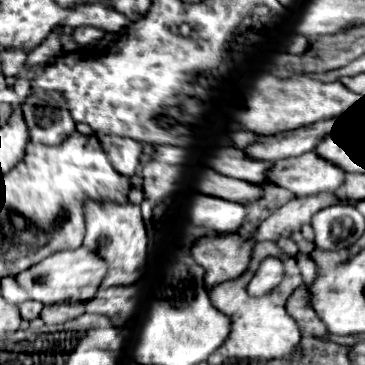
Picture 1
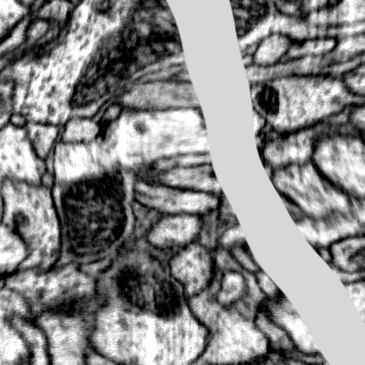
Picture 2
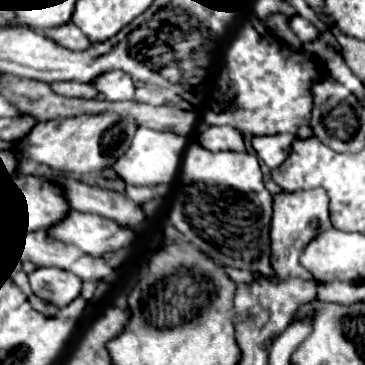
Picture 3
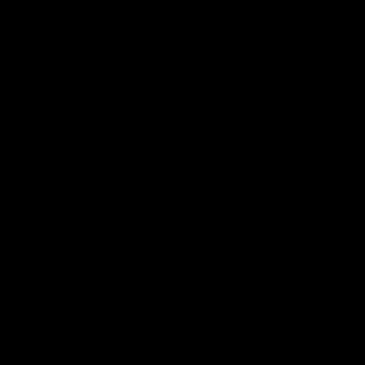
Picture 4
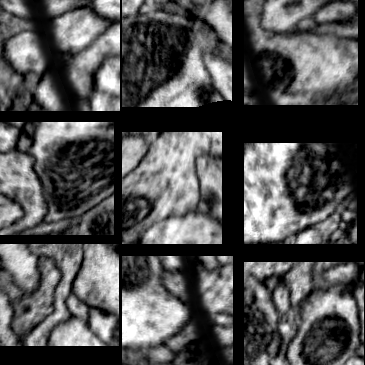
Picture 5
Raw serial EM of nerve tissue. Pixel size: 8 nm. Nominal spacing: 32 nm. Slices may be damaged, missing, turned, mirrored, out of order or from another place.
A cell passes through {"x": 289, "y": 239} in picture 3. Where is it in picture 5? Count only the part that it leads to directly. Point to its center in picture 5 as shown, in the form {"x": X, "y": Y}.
{"x": 10, "y": 176}

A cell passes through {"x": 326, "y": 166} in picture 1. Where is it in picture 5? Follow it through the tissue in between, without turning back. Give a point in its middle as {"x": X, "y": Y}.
{"x": 73, "y": 31}

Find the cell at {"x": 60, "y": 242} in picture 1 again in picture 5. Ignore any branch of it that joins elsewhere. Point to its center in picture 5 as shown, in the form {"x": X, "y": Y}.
{"x": 169, "y": 170}

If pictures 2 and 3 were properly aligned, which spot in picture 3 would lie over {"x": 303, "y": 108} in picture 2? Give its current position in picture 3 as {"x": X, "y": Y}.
{"x": 67, "y": 154}

